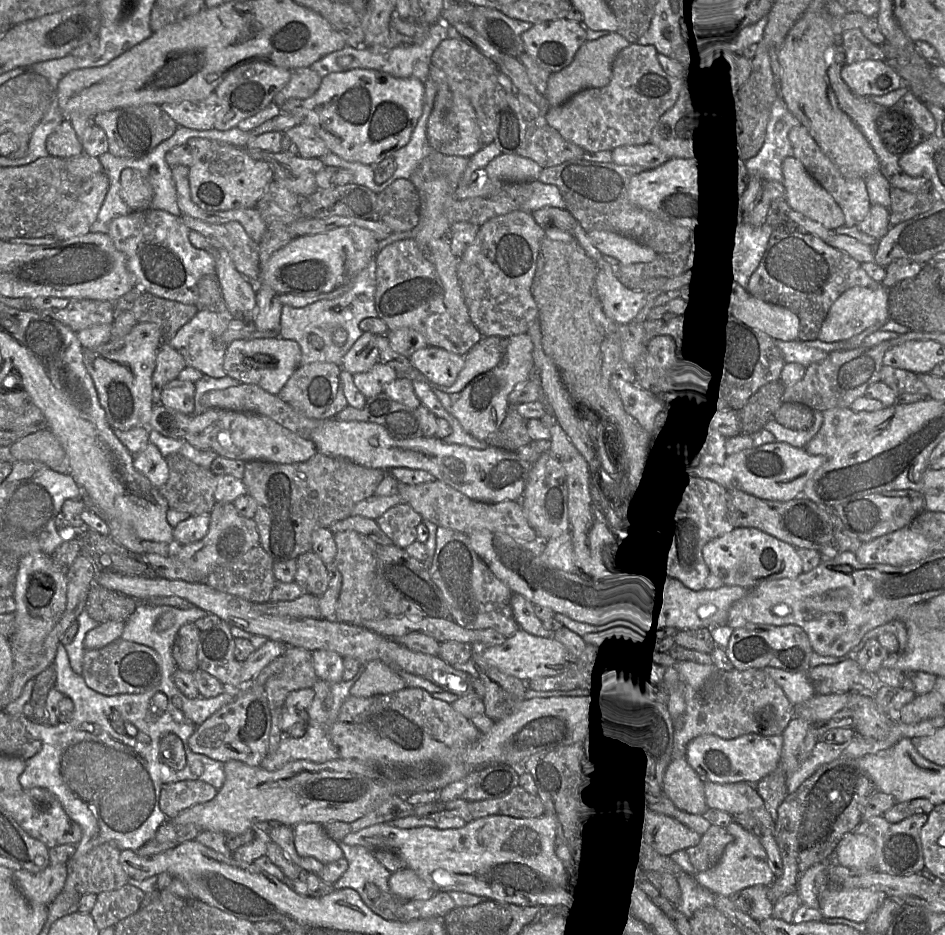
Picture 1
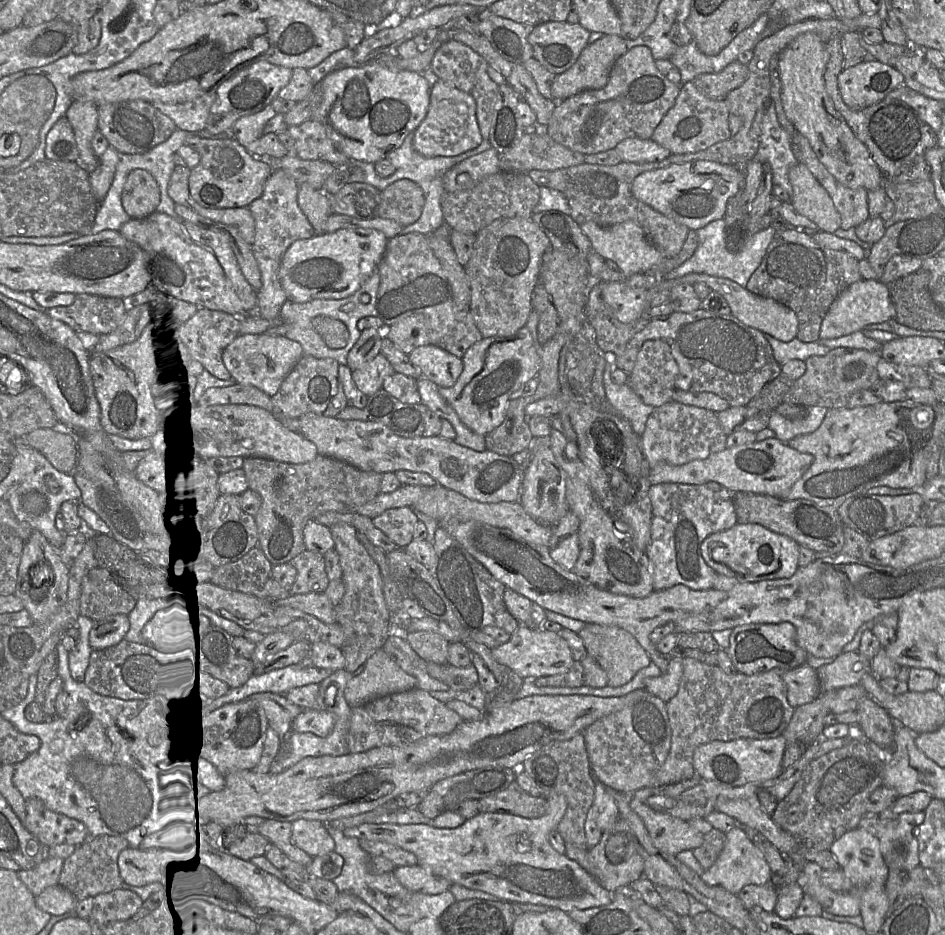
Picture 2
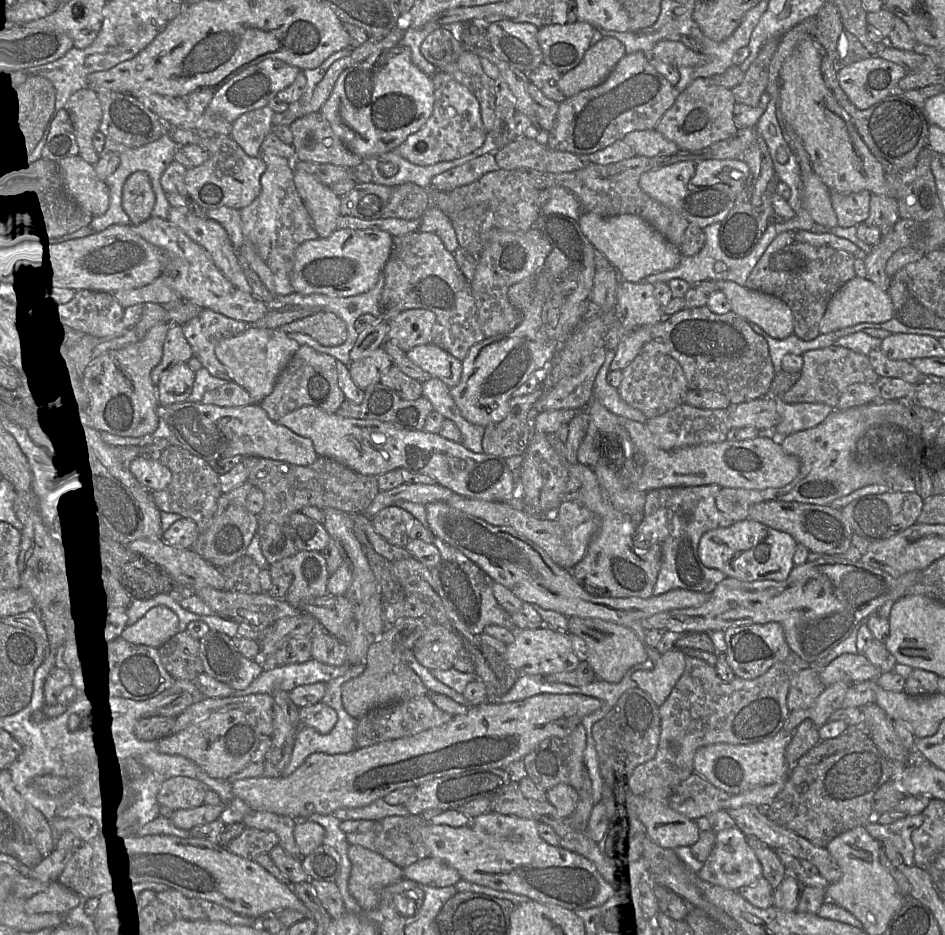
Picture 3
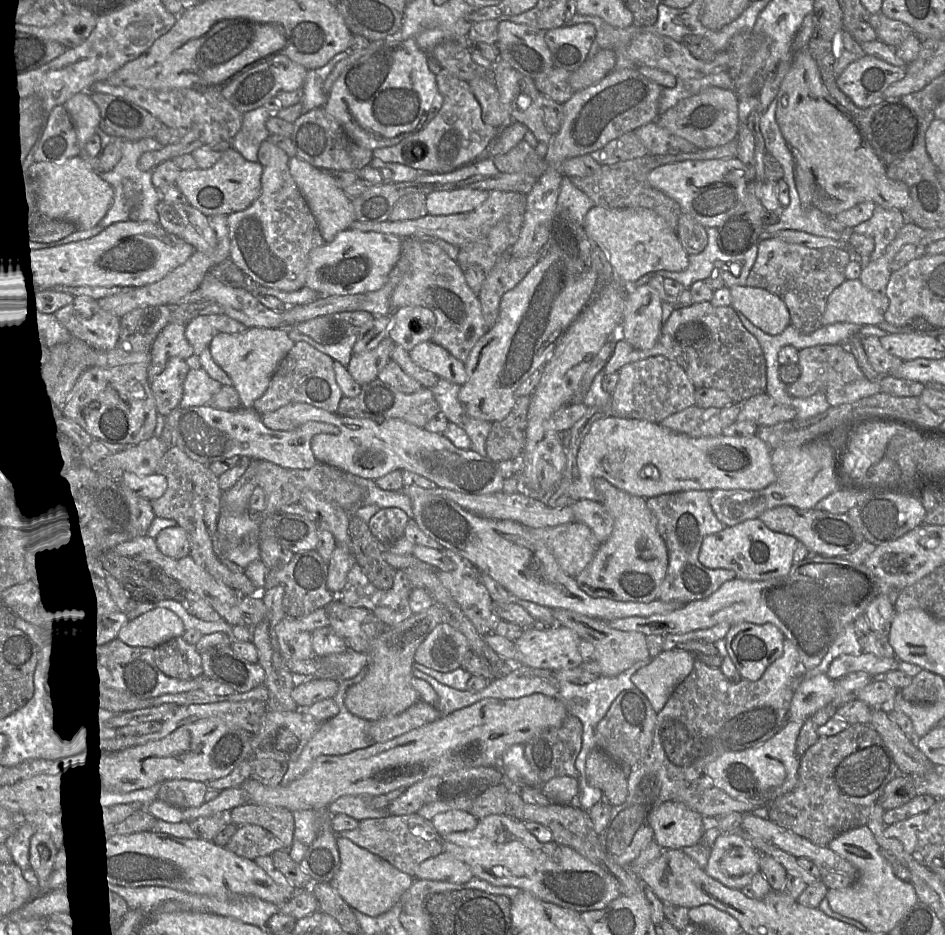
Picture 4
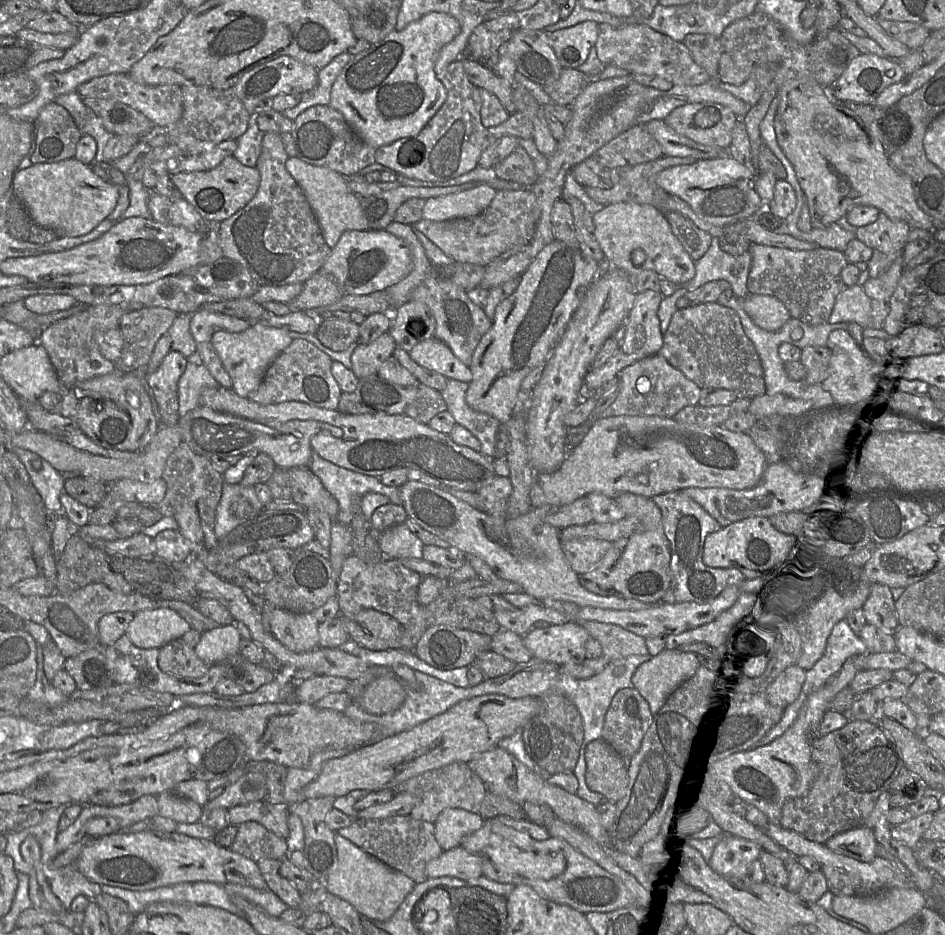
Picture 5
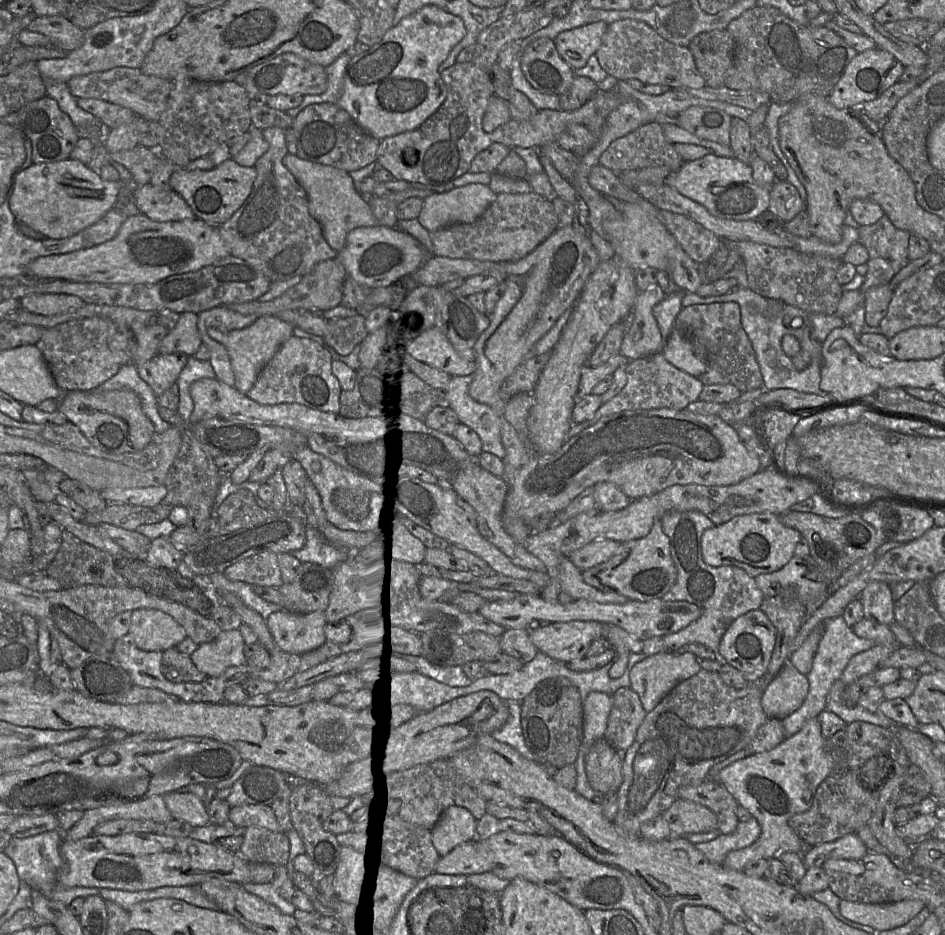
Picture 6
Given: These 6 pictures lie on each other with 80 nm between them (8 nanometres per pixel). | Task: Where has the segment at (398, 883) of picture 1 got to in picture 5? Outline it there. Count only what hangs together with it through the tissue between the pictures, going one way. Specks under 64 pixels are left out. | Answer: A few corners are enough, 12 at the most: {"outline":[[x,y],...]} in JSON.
{"outline":[[459,845],[428,862],[428,878],[480,877],[480,860]]}

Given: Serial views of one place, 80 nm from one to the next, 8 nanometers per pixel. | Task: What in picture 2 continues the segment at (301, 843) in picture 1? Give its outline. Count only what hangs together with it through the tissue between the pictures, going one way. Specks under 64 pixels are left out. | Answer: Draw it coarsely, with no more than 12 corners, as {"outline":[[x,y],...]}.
{"outline":[[292,822],[298,848],[312,857],[335,851],[326,823]]}

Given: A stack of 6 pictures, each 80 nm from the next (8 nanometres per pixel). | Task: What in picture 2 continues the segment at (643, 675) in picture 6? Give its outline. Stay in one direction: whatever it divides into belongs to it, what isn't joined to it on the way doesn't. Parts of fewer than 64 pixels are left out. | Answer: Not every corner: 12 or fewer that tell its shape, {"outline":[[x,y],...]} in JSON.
{"outline":[[670,655],[666,672],[643,688],[666,703],[677,694],[683,658]]}

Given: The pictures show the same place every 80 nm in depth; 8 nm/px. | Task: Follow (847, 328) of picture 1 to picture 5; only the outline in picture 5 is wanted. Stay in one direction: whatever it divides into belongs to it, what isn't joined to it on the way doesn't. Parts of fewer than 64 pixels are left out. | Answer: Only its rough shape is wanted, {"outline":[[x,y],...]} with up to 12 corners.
{"outline":[[862,286],[838,294],[828,322],[870,327],[871,301]]}

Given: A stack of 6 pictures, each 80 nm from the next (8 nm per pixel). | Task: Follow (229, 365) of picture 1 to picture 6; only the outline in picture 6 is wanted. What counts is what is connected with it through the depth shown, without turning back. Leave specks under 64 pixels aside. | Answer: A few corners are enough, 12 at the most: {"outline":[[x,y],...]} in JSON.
{"outline":[[263,315],[209,334],[227,349],[234,387],[246,394],[294,326]]}

